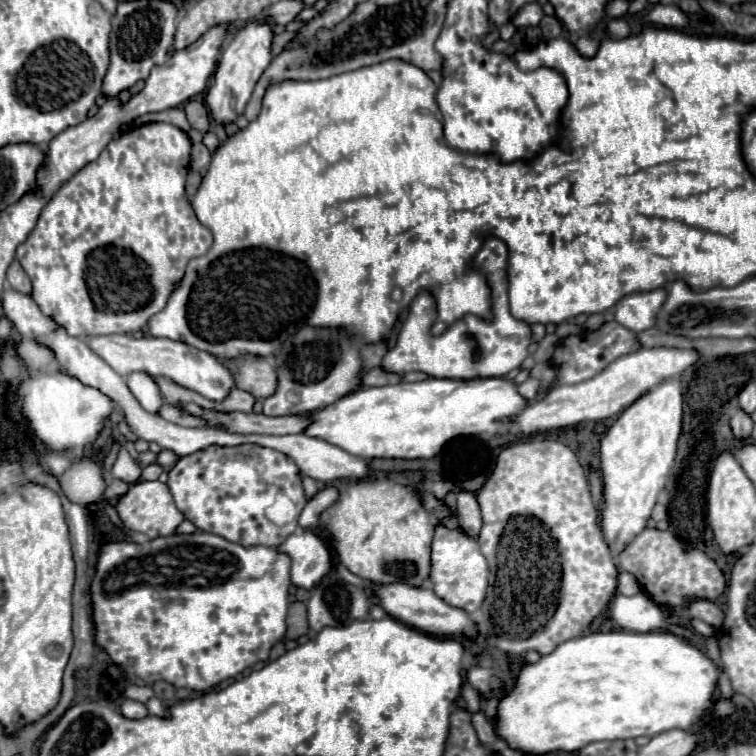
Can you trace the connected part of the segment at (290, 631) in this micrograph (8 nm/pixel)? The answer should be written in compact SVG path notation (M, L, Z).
M295 601L289 607L289 613L287 613L287 633L285 633L285 639L299 639L299 637L303 637L307 633L309 633L307 607L305 607L305 603Z

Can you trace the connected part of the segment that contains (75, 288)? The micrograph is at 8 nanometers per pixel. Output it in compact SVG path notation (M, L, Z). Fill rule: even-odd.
M147 123L125 131L101 151L97 161L85 165L57 191L27 241L17 247L17 259L33 285L31 299L71 337L141 331L149 317L165 307L189 259L205 255L213 245L211 231L199 223L186 197L189 155L191 141L175 125ZM89 265L95 265L95 275L99 275L95 297L87 287ZM95 299L105 299L105 311L97 309Z

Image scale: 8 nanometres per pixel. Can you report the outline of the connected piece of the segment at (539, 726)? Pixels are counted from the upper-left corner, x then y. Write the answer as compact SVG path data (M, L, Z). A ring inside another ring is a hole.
M669 631L655 633L589 633L561 643L551 655L537 663L523 665L515 689L501 697L495 731L513 749L531 755L551 751L579 751L593 741L655 737L669 729L693 731L693 727L711 711L715 687L719 683L719 665L703 651Z

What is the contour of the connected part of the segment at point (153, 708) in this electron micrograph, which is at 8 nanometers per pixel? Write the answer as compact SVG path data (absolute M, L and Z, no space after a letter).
M153 697L147 701L147 711L149 715L157 715L157 717L169 717L167 713L167 705L159 699L159 697Z

